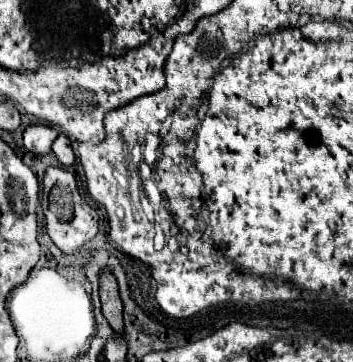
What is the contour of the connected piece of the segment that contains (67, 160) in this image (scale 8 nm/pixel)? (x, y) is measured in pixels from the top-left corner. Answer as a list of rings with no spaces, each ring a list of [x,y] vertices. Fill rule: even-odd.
[[[58,135],[58,139],[56,139],[54,145],[52,145],[52,151],[54,151],[54,155],[56,155],[56,159],[58,159],[58,163],[60,163],[62,167],[68,169],[68,167],[74,165],[74,151],[72,151],[72,147],[70,147],[68,137]]]

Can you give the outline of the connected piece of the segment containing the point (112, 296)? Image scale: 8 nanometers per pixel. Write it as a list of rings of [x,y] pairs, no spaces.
[[[106,269],[100,275],[100,299],[102,299],[102,313],[110,327],[114,329],[116,335],[124,333],[124,323],[122,323],[122,299],[118,293],[116,279],[112,273],[106,273]]]

